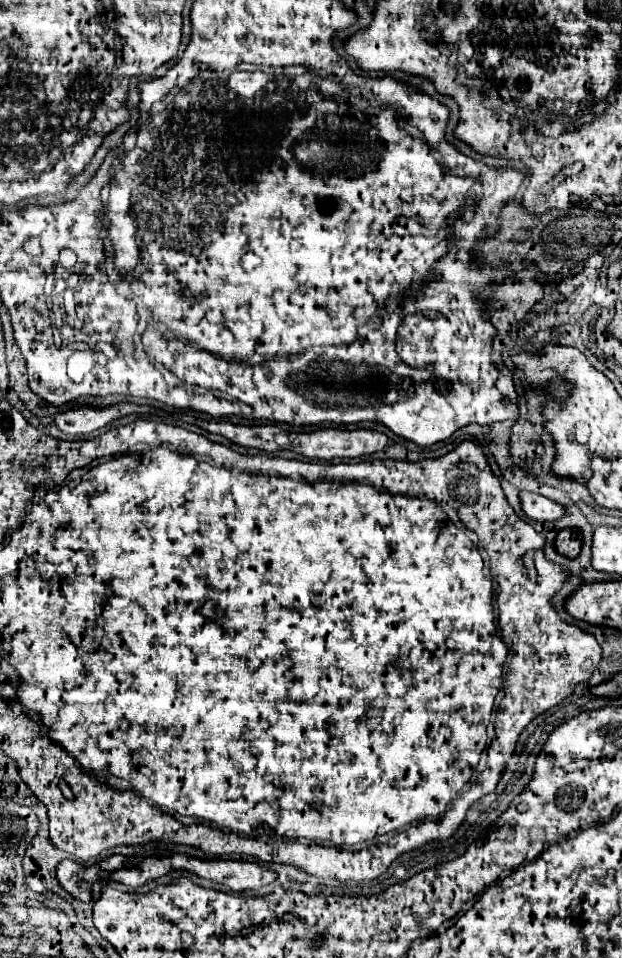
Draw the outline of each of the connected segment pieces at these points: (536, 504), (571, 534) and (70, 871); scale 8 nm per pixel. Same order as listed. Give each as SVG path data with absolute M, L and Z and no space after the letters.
M520 492L520 502L522 502L522 510L528 518L538 520L538 522L552 522L552 520L560 520L566 514L566 506L544 498L540 494L534 492Z
M564 528L556 536L556 550L568 558L578 558L582 550L582 534L578 528Z
M62 860L56 870L58 882L66 892L70 892L74 898L82 902L92 900L92 884L100 880L102 868L98 864L86 866L74 860Z

